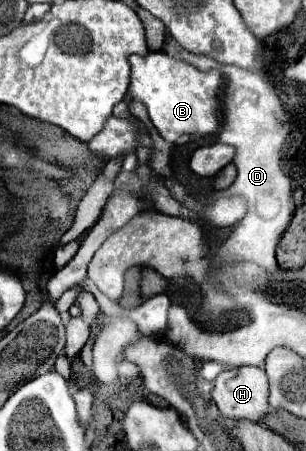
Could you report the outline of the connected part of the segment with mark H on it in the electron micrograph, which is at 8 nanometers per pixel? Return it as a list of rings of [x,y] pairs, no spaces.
[[[235,367],[215,379],[213,399],[229,419],[261,421],[267,411],[269,383],[261,367]]]

